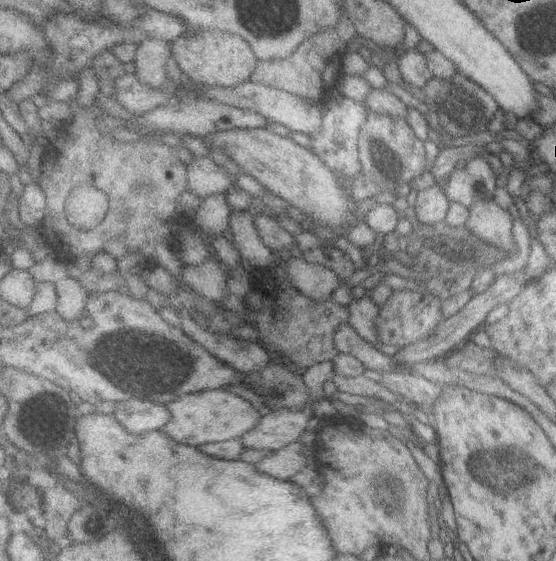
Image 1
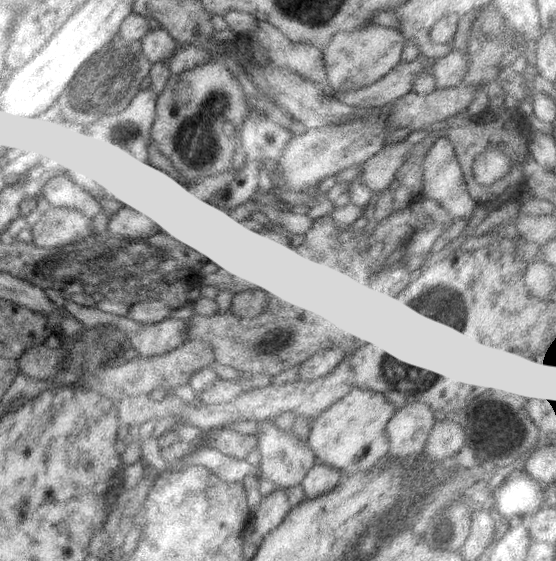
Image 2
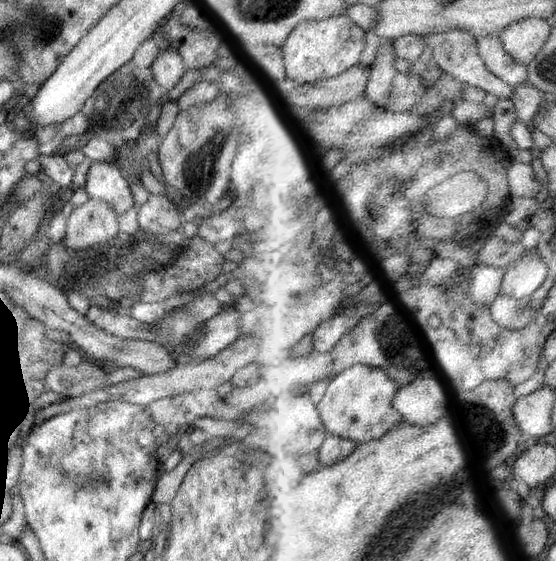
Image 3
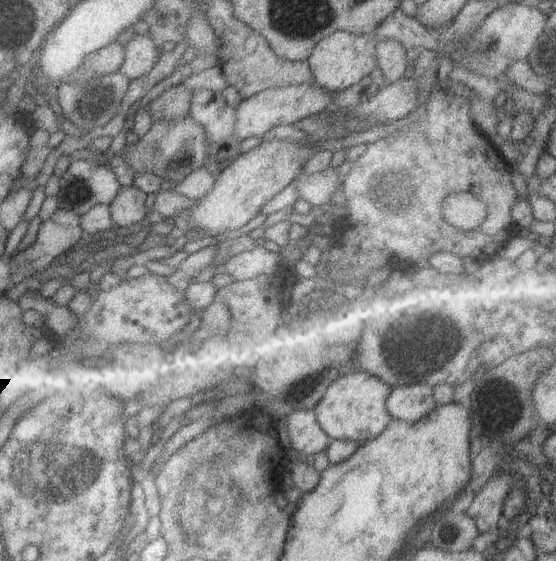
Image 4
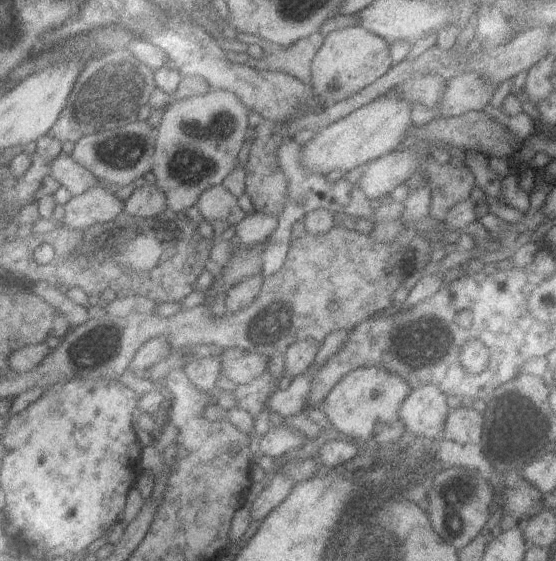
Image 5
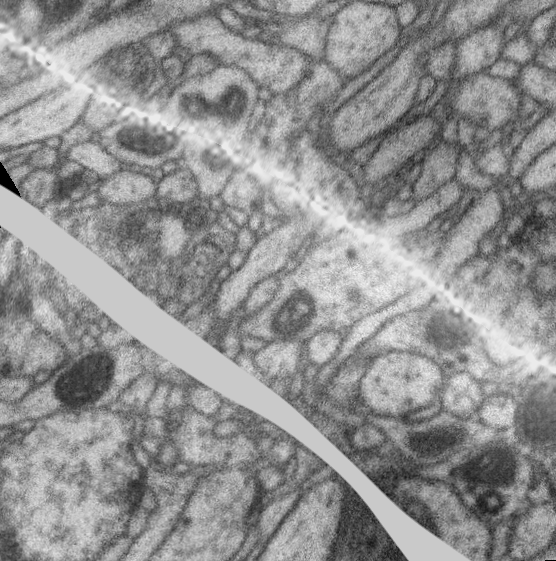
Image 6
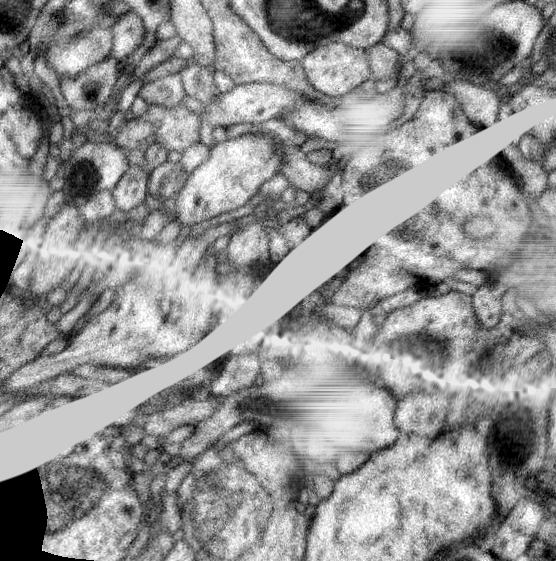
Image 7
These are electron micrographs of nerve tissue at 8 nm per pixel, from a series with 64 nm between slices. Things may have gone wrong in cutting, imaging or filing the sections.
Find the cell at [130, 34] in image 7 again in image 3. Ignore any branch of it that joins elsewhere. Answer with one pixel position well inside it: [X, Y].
[168, 68]

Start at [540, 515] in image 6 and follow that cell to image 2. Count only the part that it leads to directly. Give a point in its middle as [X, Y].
[512, 549]

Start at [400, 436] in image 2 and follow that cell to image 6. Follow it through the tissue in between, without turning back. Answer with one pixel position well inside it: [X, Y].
[463, 395]

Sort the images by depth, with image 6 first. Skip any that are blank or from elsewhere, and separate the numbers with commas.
6, 5, 2, 3, 1, 4, 7

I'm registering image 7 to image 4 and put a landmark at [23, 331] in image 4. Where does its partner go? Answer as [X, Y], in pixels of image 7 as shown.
[44, 331]

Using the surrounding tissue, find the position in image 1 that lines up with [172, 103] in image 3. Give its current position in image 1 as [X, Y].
[409, 106]

